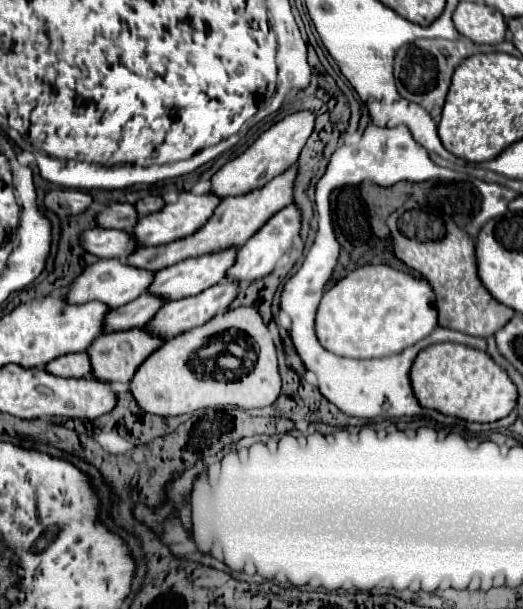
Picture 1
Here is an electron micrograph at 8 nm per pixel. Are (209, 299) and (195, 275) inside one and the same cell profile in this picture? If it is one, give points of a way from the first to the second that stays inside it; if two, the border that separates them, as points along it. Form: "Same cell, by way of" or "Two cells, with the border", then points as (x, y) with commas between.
Two cells, with the border (168, 302), (198, 295), (205, 291), (205, 289), (221, 283), (221, 281), (228, 277)

